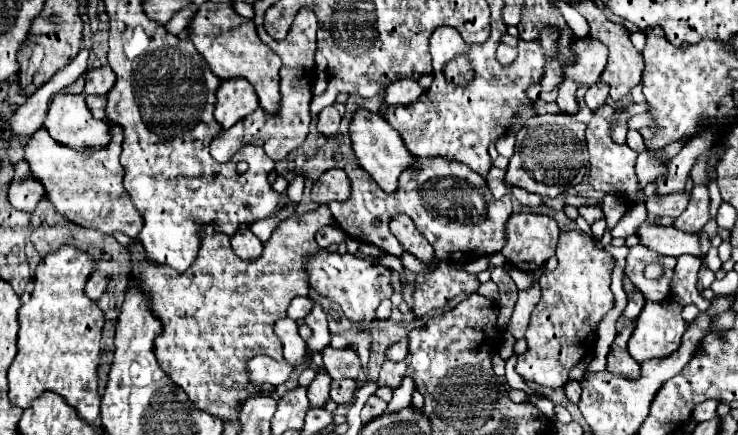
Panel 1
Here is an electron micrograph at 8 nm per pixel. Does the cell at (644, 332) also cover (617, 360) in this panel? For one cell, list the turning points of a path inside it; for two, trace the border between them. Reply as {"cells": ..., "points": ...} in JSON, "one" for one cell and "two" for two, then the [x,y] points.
{"cells":"two","points":[[637,319],[632,337],[629,339],[628,342],[628,352],[630,353],[630,356],[632,356],[632,358],[636,360],[636,362],[641,363]]}

